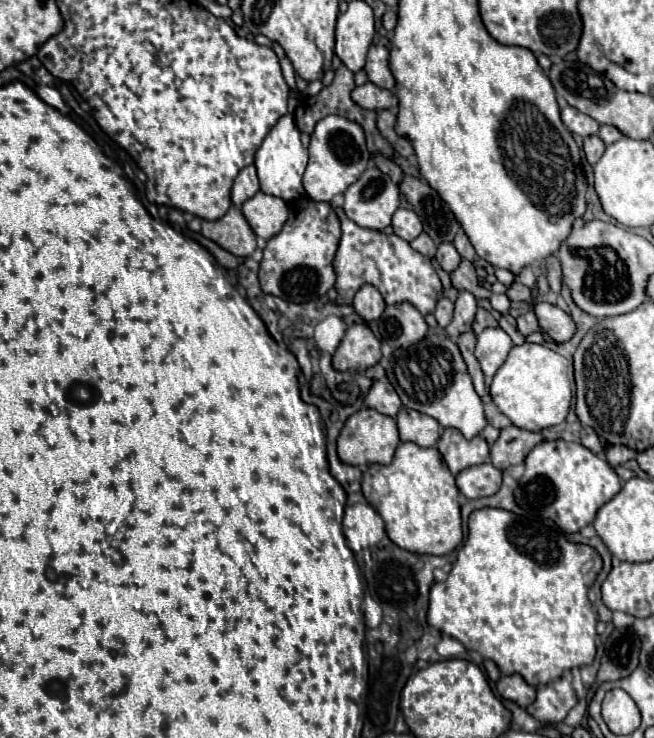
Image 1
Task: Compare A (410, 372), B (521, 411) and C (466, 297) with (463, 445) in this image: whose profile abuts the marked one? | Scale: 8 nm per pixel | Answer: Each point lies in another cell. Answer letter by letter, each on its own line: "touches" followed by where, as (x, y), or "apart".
A: touches (461, 432)
B: apart
C: apart

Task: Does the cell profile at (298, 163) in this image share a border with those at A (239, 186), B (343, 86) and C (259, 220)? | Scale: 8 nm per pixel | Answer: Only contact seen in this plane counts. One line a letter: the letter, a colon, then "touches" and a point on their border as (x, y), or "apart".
A: touches (257, 176)
B: touches (295, 124)
C: touches (274, 196)

